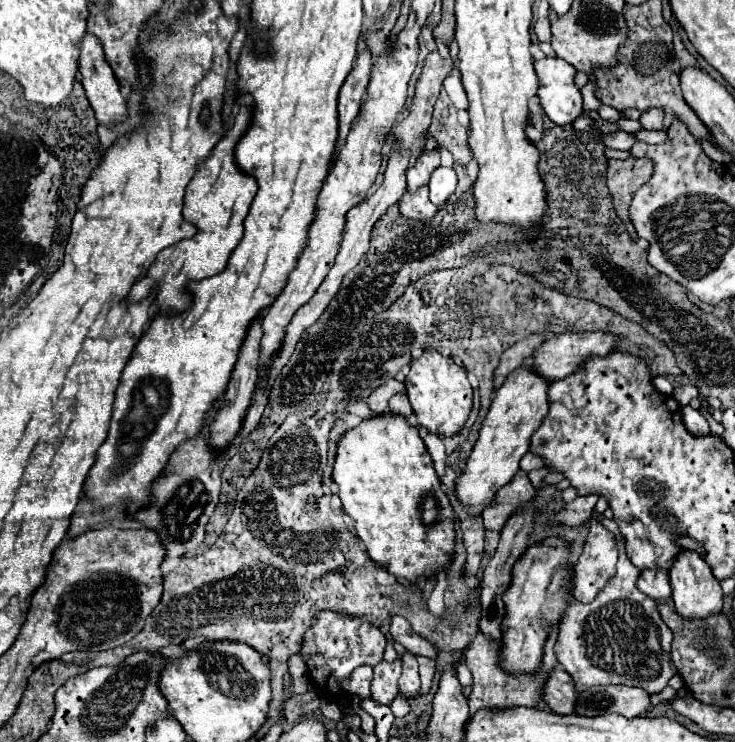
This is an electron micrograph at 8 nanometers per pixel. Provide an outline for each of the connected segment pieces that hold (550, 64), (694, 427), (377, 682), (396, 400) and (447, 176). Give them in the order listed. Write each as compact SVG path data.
M558 57L534 61L534 69L540 79L540 105L544 107L548 119L556 125L572 125L574 119L584 113L580 87L574 83L578 71Z
M686 405L686 407L682 409L682 421L684 421L686 429L688 429L690 433L694 433L694 435L708 435L708 433L710 433L708 423L706 423L706 419L702 417L702 413L700 413L698 409L690 407L690 405Z
M400 657L396 661L382 659L374 665L374 681L372 681L372 699L390 705L390 701L398 693L398 677L400 677Z
M396 393L396 395L390 399L390 411L392 411L394 415L410 417L410 415L412 415L412 407L410 407L408 395L406 395L406 393Z
M438 167L432 173L432 179L428 183L430 201L438 207L444 207L446 201L450 199L450 195L456 191L456 185L458 185L458 179L456 179L454 169L452 167Z

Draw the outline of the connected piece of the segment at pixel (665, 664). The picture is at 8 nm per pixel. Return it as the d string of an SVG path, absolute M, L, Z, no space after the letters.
M602 513L600 521L602 525L612 531L616 535L618 541L618 571L616 575L606 583L606 587L598 593L598 597L584 605L580 601L572 603L566 609L566 615L560 621L560 635L556 641L556 657L562 663L562 667L572 675L572 679L576 681L576 689L584 691L590 689L594 685L610 685L610 683L620 683L620 685L632 685L632 687L642 687L648 693L658 693L668 685L668 679L676 673L676 667L670 659L670 641L672 641L672 631L664 625L664 621L660 619L660 611L656 607L654 599L648 599L638 587L636 587L636 579L640 575L640 569L634 567L634 563L628 559L626 547L624 547L624 537L620 535L620 529L616 525L614 519L604 517Z

